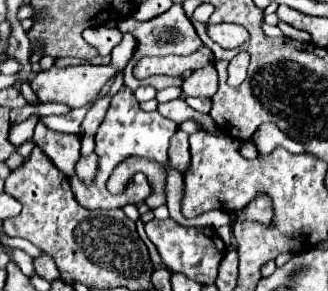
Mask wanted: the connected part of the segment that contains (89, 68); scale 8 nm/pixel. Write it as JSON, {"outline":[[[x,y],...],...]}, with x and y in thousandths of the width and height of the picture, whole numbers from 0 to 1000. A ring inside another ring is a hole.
{"outline":[[[378,113],[372,127],[372,148],[354,158],[338,179],[338,216],[329,223],[238,223],[238,230],[152,230],[146,244],[128,244],[116,251],[91,299],[98,313],[110,320],[110,333],[122,347],[165,347],[165,354],[195,354],[207,368],[256,368],[268,361],[274,347],[293,340],[293,326],[305,320],[305,306],[354,258],[354,244],[378,237],[402,199],[409,172],[415,168],[415,134],[402,134],[409,148],[396,148],[396,127],[409,127],[402,113]]]}

